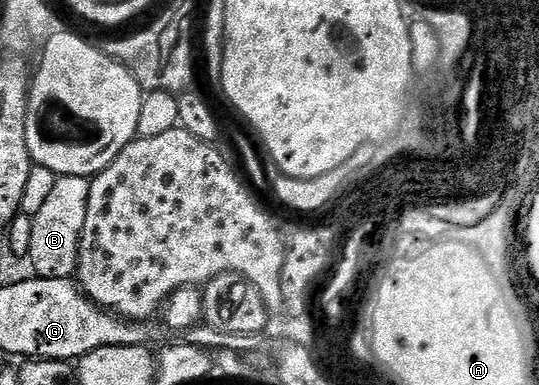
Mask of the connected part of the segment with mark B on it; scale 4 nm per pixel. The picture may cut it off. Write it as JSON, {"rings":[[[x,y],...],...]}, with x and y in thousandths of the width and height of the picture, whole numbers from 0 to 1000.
{"rings":[[[109,457],[95,506],[63,564],[59,616],[50,665],[69,725],[132,725],[145,696],[147,613],[154,603],[163,540],[167,468],[156,457]]]}

